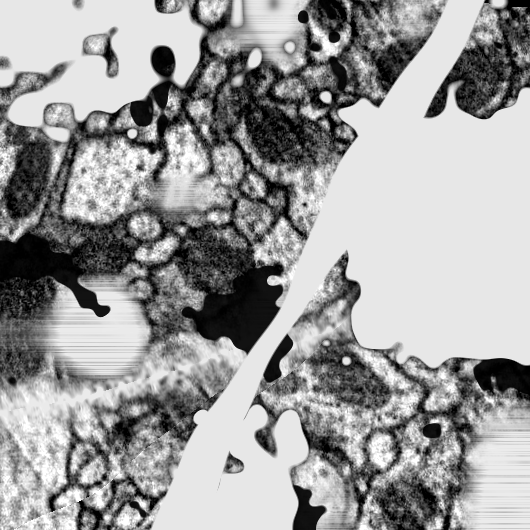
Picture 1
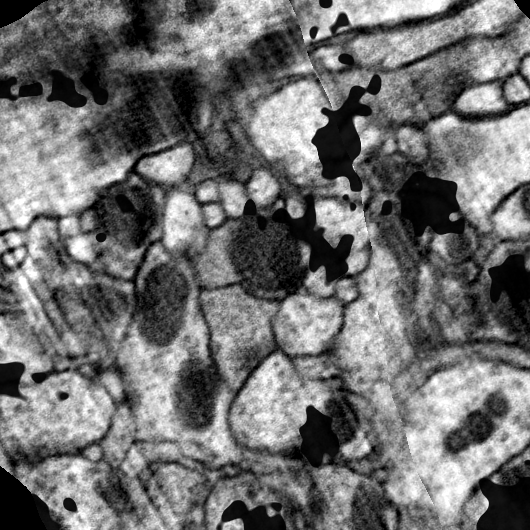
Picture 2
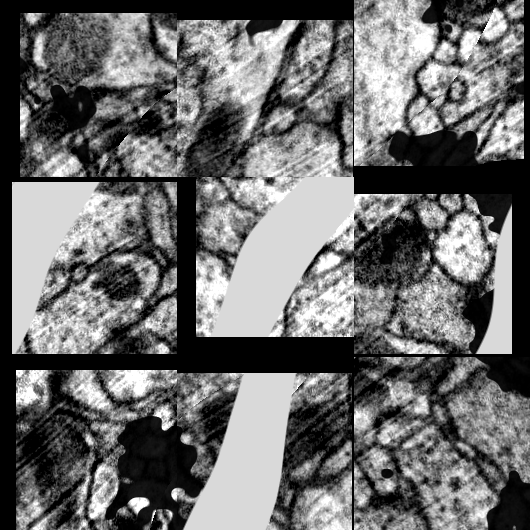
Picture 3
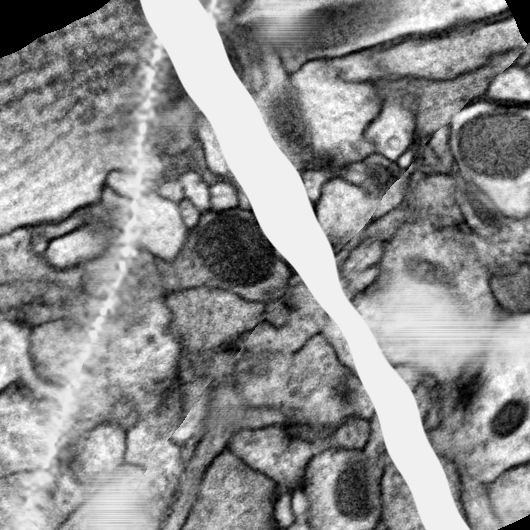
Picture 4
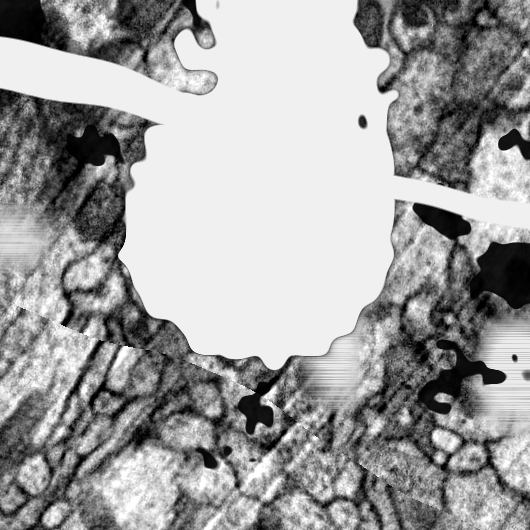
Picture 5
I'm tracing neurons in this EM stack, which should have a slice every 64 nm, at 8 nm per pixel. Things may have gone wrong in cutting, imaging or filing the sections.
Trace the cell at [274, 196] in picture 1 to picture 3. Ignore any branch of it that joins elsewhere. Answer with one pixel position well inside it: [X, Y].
[450, 199]

